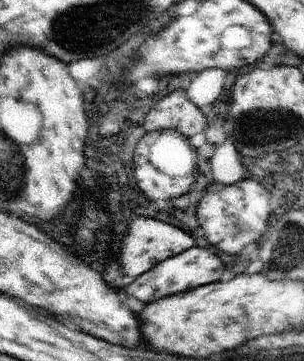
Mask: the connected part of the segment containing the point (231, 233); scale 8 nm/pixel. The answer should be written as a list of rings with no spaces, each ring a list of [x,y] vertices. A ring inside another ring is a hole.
[[[245,179],[235,185],[213,182],[200,199],[196,214],[202,233],[213,247],[225,253],[241,253],[251,243],[258,243],[269,216],[273,213],[269,191],[255,179]]]

